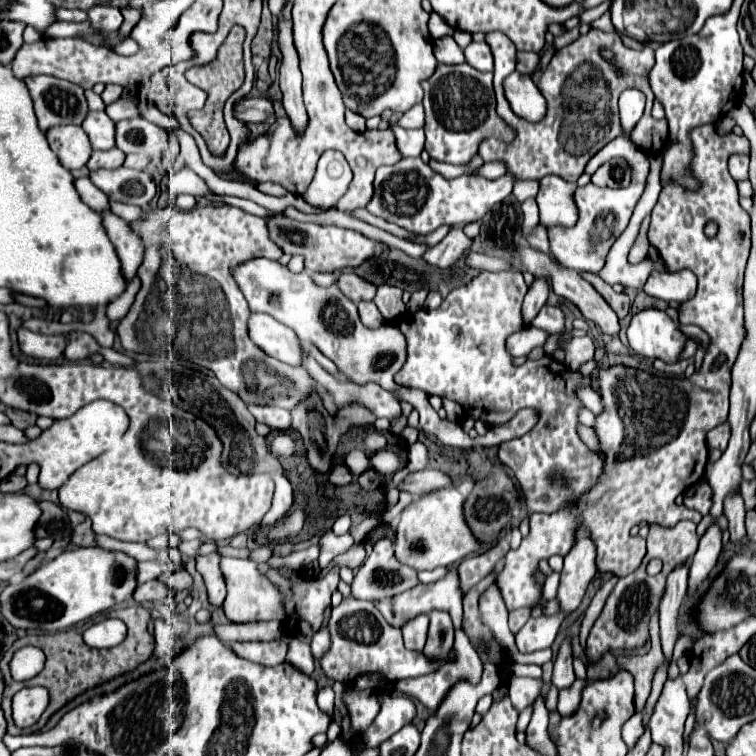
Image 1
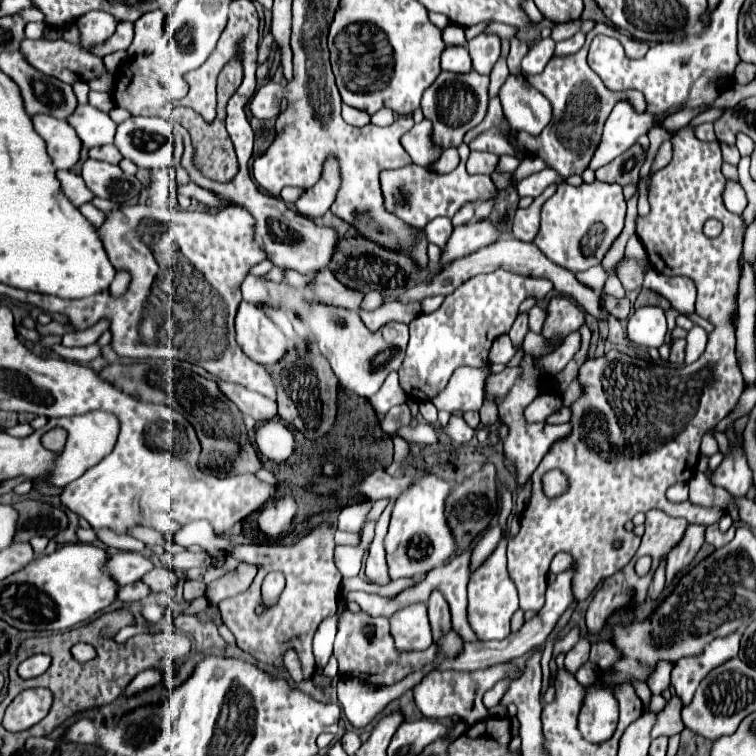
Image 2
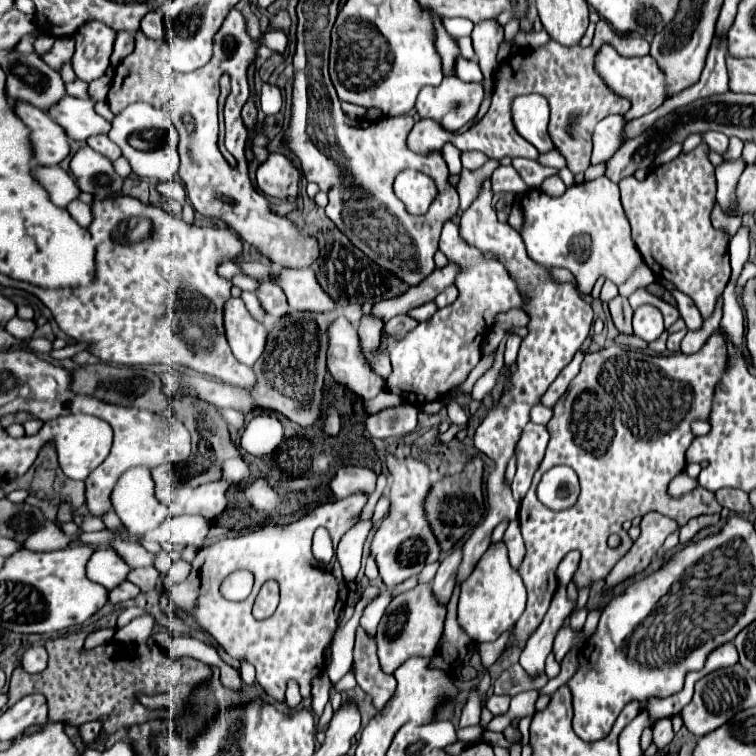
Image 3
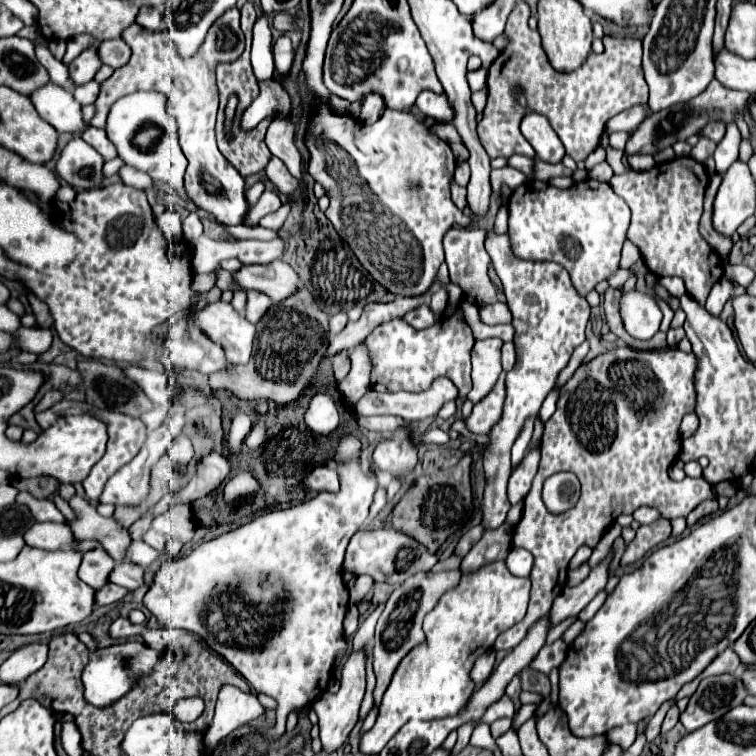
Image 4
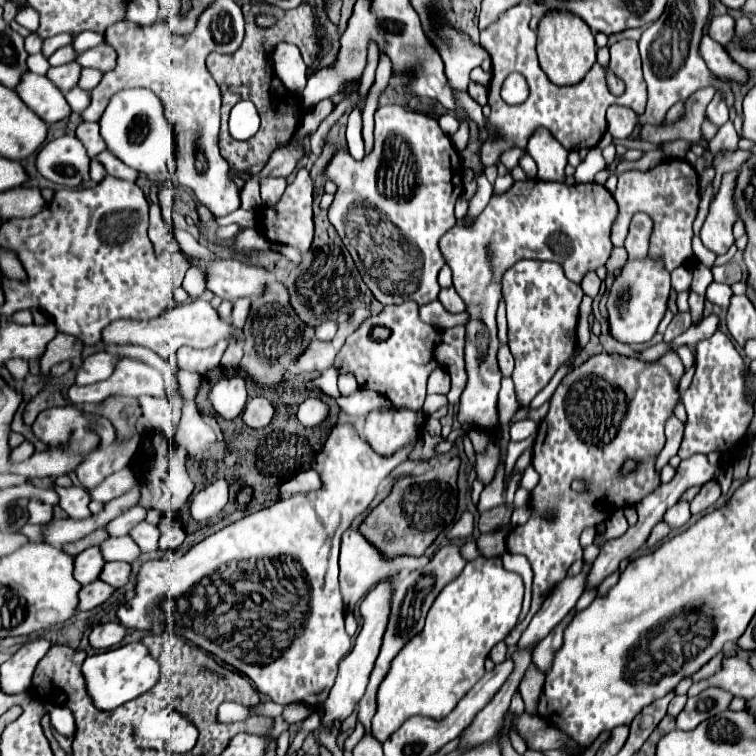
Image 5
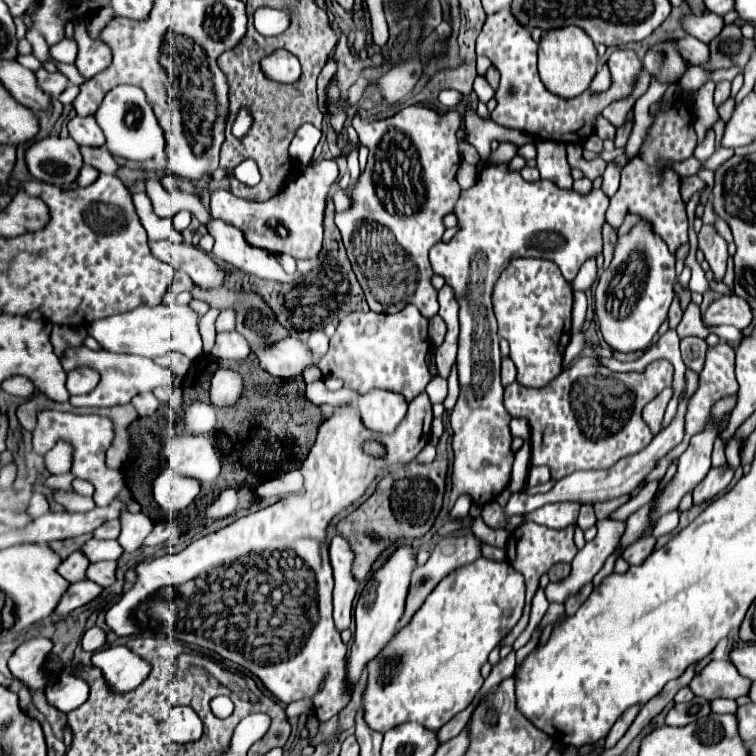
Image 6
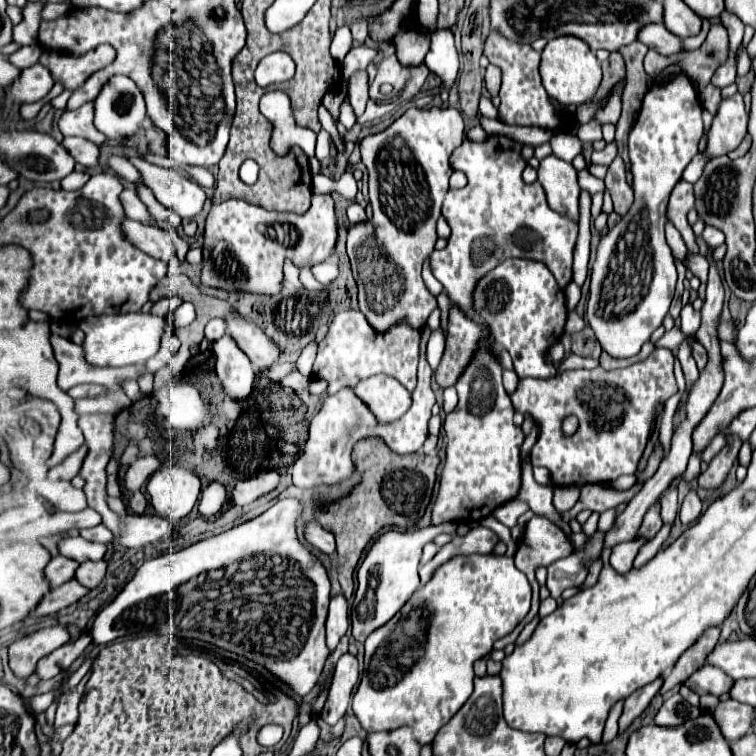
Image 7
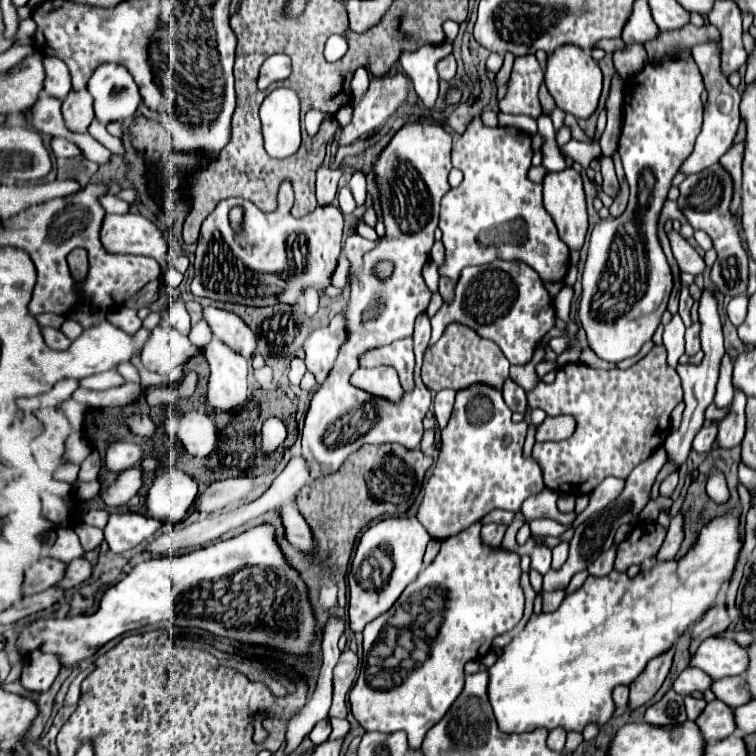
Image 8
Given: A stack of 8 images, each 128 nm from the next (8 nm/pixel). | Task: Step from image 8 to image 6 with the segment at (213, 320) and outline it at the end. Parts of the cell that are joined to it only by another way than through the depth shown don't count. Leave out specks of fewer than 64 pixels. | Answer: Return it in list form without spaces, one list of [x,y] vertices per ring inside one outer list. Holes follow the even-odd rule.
[[[286,338],[270,348],[256,350],[260,366],[278,378],[292,378],[312,366],[312,352],[308,344],[298,338]]]

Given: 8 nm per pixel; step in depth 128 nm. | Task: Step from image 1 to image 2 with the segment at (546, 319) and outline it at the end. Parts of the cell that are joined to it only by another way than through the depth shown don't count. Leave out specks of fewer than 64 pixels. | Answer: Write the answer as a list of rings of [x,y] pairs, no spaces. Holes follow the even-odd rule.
[[[536,304],[536,306],[530,310],[530,330],[536,332],[536,334],[540,334],[544,322],[546,322],[546,310]]]

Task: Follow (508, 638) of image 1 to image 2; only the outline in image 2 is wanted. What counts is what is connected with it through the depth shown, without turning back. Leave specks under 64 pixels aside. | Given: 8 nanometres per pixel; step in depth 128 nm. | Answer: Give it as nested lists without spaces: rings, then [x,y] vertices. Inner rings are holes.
[[[506,538],[500,540],[492,556],[470,576],[468,620],[480,640],[502,640],[510,636],[510,618],[518,610],[518,592],[506,570]]]

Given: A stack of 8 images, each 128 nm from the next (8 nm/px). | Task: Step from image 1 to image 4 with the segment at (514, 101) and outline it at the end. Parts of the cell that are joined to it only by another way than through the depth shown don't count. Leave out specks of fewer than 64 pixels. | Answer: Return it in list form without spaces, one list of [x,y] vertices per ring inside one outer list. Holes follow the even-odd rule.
[[[528,112],[522,122],[520,122],[520,132],[522,136],[532,144],[536,150],[536,156],[542,158],[544,162],[560,162],[564,156],[564,146],[546,122],[542,114],[532,114]]]

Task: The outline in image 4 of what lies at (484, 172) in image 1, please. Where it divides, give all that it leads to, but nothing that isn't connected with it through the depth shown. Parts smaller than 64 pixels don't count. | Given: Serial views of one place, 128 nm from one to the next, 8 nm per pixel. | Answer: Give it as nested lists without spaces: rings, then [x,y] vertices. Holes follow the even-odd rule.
[[[536,158],[532,178],[534,178],[534,180],[548,182],[548,180],[550,180],[550,178],[554,178],[554,176],[570,176],[570,170],[568,170],[568,168],[564,168],[562,164],[548,164],[548,162],[544,164],[542,160],[538,160],[538,158]]]

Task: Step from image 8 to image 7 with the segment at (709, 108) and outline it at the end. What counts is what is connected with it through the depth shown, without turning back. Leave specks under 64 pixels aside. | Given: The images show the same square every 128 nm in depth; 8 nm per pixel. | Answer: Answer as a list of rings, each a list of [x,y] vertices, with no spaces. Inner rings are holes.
[[[736,92],[732,98],[722,100],[718,114],[714,116],[712,128],[708,132],[708,150],[710,156],[722,156],[730,150],[738,148],[744,136],[748,134],[748,112],[744,106],[744,98]]]

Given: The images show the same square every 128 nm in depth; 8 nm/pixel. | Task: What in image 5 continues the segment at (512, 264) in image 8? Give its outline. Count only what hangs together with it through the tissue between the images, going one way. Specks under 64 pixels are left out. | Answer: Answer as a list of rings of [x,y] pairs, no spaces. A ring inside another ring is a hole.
[[[520,260],[502,276],[502,296],[508,310],[508,346],[516,360],[512,372],[520,408],[528,408],[532,398],[552,380],[556,370],[570,360],[576,350],[578,306],[582,288],[572,284],[560,264],[542,260]]]

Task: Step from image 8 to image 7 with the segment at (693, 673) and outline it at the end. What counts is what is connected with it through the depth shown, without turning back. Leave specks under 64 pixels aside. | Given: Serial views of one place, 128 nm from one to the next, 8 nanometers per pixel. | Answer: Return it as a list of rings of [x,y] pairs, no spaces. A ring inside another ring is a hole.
[[[704,664],[686,680],[686,686],[698,696],[704,696],[704,694],[722,696],[730,692],[732,684],[734,680],[724,670],[718,670],[718,666],[708,666],[708,664]]]

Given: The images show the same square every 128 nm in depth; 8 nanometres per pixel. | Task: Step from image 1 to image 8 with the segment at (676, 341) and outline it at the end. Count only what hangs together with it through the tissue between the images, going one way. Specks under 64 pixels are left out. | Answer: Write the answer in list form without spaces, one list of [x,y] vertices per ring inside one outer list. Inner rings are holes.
[[[686,52],[664,64],[646,64],[642,72],[626,80],[624,92],[624,124],[620,136],[620,158],[624,164],[626,180],[630,184],[628,208],[618,218],[606,218],[598,222],[590,236],[588,260],[582,276],[582,300],[578,306],[578,322],[586,330],[590,348],[608,362],[620,362],[632,358],[640,348],[652,340],[654,330],[668,306],[668,298],[674,286],[670,264],[658,240],[658,218],[668,198],[674,176],[682,162],[692,154],[696,136],[702,128],[702,96],[704,82],[696,62]]]

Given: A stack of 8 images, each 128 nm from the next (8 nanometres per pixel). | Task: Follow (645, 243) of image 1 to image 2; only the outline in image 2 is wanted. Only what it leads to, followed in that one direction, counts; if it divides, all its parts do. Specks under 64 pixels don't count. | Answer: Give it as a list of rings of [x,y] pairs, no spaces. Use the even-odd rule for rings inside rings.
[[[648,176],[640,178],[637,184],[639,189],[638,215],[640,216],[647,215],[650,211],[650,205],[647,198],[647,188],[646,188],[647,180]],[[635,234],[627,242],[625,255],[629,258],[642,259],[647,257],[646,250],[641,239]]]

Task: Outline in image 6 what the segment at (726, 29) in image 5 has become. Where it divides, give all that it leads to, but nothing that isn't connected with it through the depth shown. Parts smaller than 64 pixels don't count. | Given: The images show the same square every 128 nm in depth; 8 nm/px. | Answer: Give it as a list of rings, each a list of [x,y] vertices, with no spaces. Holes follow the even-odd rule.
[[[704,14],[704,16],[684,16],[682,20],[684,30],[702,40],[702,42],[712,42],[724,28],[724,18],[718,14]]]

